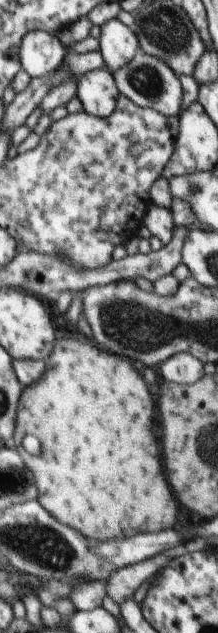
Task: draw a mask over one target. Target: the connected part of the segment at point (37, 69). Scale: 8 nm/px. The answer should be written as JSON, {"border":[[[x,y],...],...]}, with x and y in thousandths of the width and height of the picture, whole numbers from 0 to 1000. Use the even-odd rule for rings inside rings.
{"border":[[[165,47],[101,60],[87,95],[142,123],[179,123],[252,114],[294,96],[307,81],[261,55]]]}

